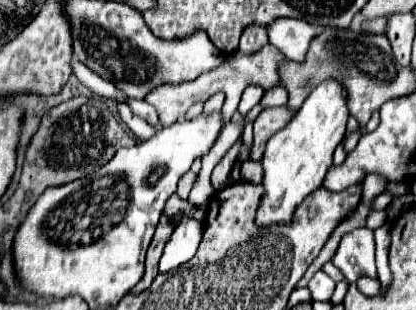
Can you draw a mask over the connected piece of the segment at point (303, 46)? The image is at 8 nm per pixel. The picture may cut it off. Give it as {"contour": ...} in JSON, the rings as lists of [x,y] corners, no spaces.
{"contour":[[[277,19],[267,25],[269,43],[275,45],[289,61],[303,63],[309,51],[309,43],[317,37],[317,31],[311,23],[301,19]]]}

